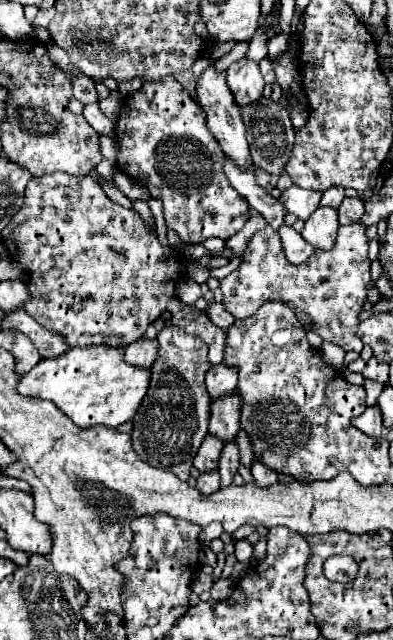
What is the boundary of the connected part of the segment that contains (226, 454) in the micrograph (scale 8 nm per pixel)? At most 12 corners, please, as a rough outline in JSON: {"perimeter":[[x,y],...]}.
{"perimeter":[[226,443],[220,455],[220,485],[238,473],[238,445]]}

